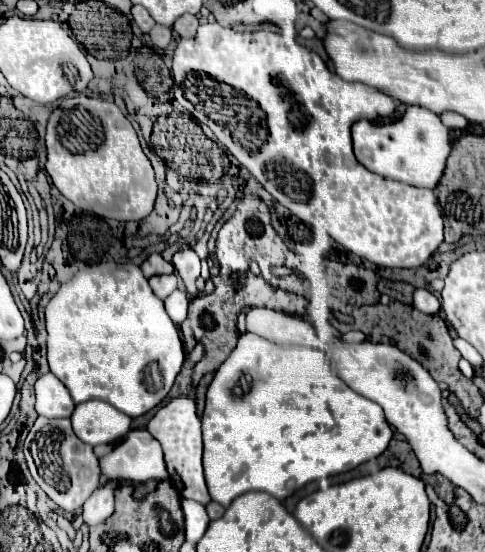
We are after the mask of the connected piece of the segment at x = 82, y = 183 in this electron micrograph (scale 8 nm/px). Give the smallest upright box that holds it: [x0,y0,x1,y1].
[46,103,156,221]

